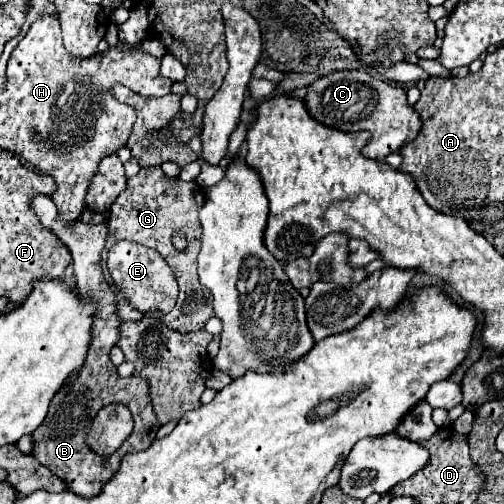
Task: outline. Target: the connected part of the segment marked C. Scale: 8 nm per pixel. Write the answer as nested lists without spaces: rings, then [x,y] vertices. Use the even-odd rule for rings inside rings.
[[[359,69],[335,71],[315,79],[311,85],[307,85],[307,95],[303,97],[303,103],[315,121],[331,129],[339,131],[367,129],[371,133],[371,141],[363,147],[361,153],[377,161],[385,159],[393,151],[399,151],[399,147],[407,139],[413,139],[413,135],[417,135],[421,127],[419,115],[407,103],[405,89],[399,89],[399,85],[373,77]],[[361,113],[365,113],[365,121],[359,121]]]

